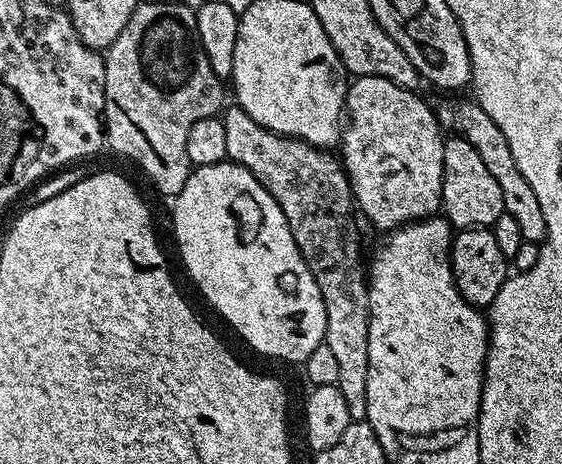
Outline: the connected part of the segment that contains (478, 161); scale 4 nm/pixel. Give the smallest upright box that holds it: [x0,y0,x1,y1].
[440,137,506,228]

